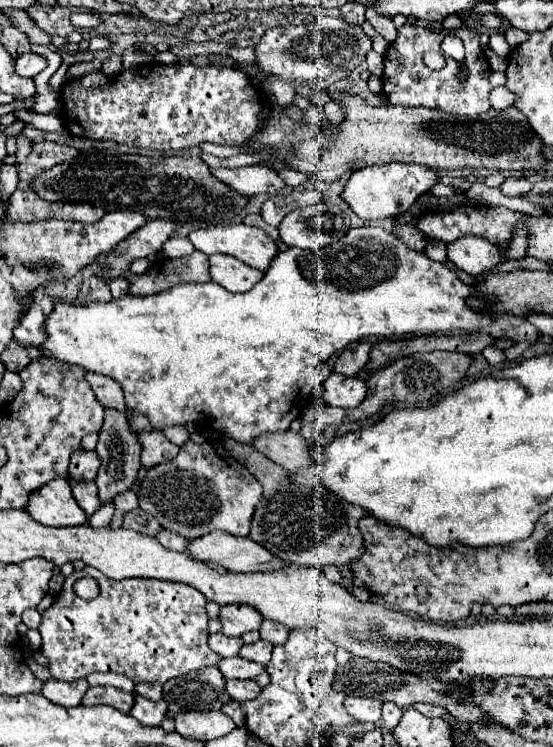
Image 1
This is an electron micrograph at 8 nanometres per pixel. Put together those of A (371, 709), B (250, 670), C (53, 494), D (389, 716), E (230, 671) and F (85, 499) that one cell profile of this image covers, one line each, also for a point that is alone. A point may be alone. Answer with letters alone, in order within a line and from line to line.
A
B E
C
D
F

